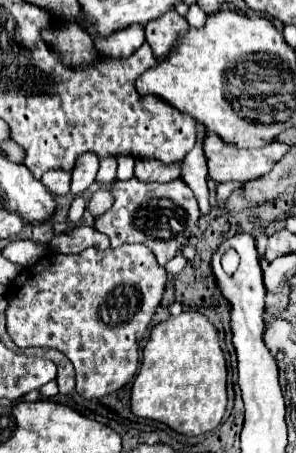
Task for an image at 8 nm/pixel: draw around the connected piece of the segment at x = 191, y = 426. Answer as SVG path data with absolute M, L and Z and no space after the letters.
M197 311L169 317L153 327L131 387L131 413L195 437L213 431L227 407L227 367L217 329Z

